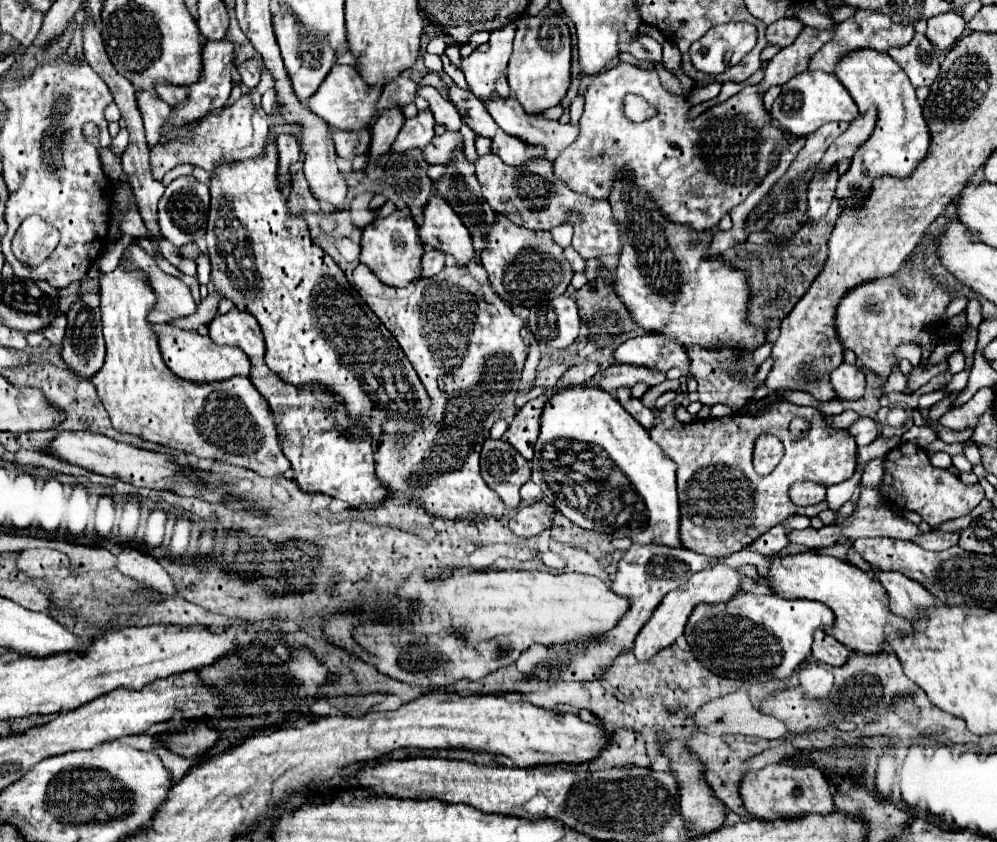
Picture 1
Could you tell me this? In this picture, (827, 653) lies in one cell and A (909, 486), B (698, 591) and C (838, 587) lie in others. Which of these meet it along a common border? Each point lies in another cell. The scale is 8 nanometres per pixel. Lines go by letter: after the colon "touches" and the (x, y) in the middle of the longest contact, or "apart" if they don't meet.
A: apart
B: apart
C: touches (838, 641)

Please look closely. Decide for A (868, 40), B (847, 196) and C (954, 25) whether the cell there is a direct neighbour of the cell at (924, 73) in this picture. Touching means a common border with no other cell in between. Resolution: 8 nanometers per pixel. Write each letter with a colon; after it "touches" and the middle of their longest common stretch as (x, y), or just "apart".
A: touches (901, 46)
B: touches (902, 70)
C: touches (933, 44)

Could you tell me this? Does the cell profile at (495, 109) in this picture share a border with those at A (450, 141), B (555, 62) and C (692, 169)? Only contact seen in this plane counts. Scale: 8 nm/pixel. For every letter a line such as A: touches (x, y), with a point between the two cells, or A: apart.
A: apart
B: touches (523, 108)
C: touches (568, 143)

